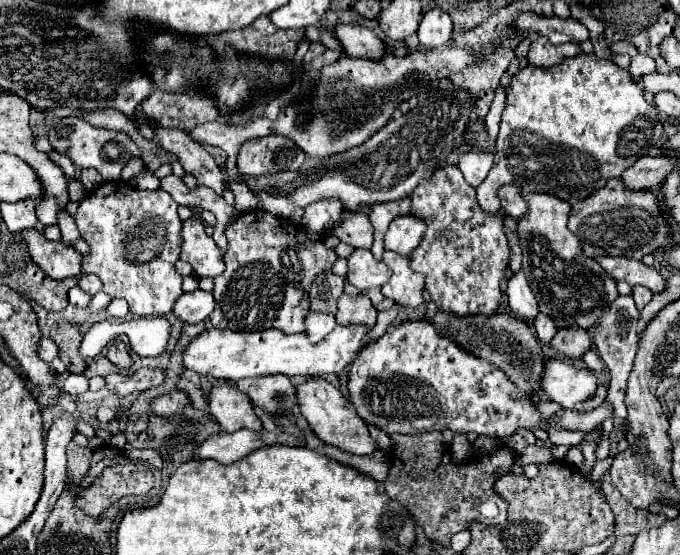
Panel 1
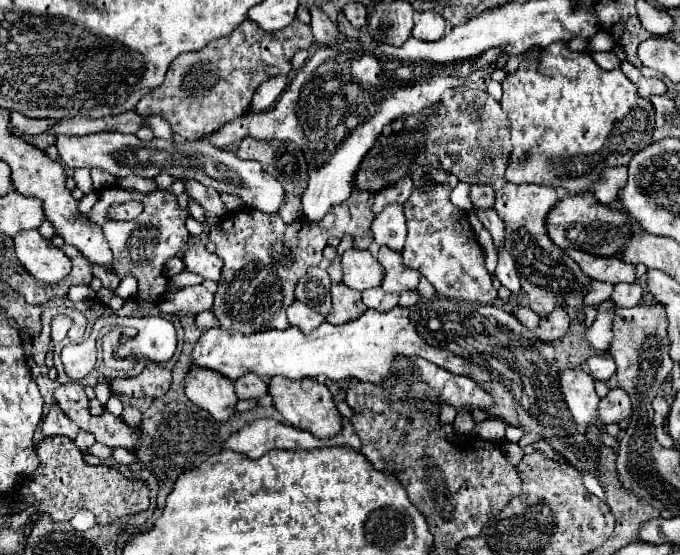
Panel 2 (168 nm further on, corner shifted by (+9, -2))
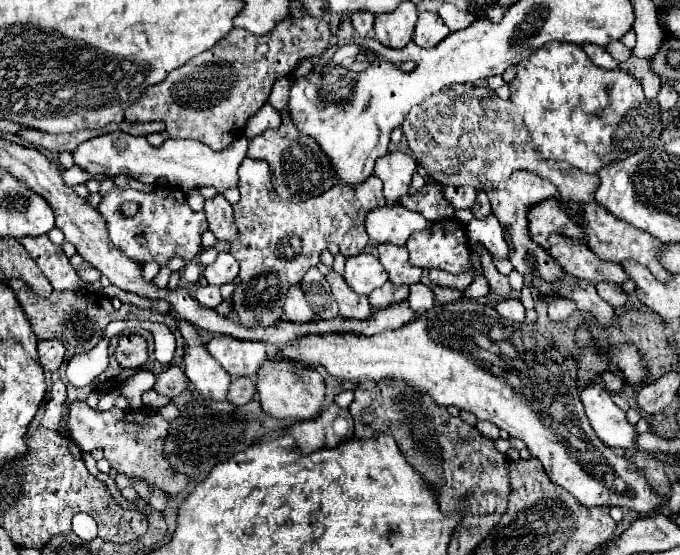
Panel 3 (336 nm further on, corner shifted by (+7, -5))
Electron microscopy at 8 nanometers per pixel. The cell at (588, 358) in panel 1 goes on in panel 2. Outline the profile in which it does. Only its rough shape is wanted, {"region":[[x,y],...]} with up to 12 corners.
{"region":[[589,357],[589,373],[607,381],[615,373],[611,357]]}

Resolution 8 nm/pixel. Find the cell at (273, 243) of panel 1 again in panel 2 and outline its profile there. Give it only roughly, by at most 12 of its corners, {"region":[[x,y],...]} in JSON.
{"region":[[371,193],[311,225],[257,209],[209,239],[219,327],[287,329],[295,285],[329,237],[373,243]]}

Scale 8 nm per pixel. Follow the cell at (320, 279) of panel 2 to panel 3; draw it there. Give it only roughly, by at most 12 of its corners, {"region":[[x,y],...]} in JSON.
{"region":[[309,268],[301,288],[319,318],[335,318],[337,302],[325,276]]}

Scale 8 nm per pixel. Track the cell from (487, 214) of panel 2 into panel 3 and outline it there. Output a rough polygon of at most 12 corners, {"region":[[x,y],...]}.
{"region":[[477,192],[475,204],[469,208],[475,218],[491,214],[485,192]]}

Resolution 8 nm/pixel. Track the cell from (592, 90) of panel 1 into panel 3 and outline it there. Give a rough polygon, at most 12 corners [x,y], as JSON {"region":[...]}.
{"region":[[575,44],[517,64],[541,156],[587,174],[661,136],[661,108]]}

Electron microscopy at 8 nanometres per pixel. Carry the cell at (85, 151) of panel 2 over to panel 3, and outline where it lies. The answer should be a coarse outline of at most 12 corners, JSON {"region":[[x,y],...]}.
{"region":[[111,132],[81,144],[91,174],[167,178],[187,192],[237,188],[249,141],[213,152],[197,140]]}

